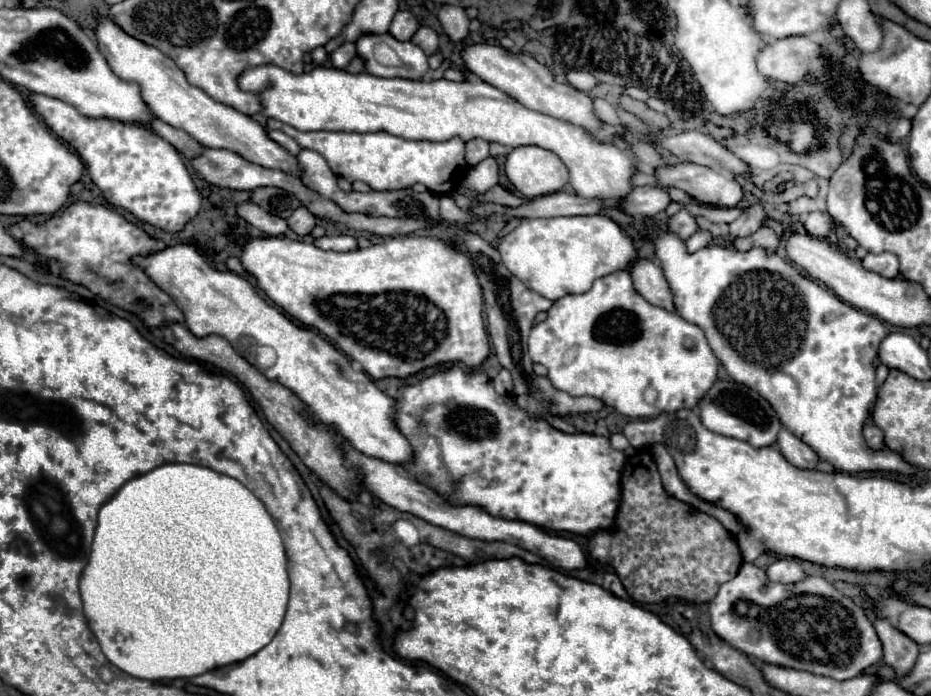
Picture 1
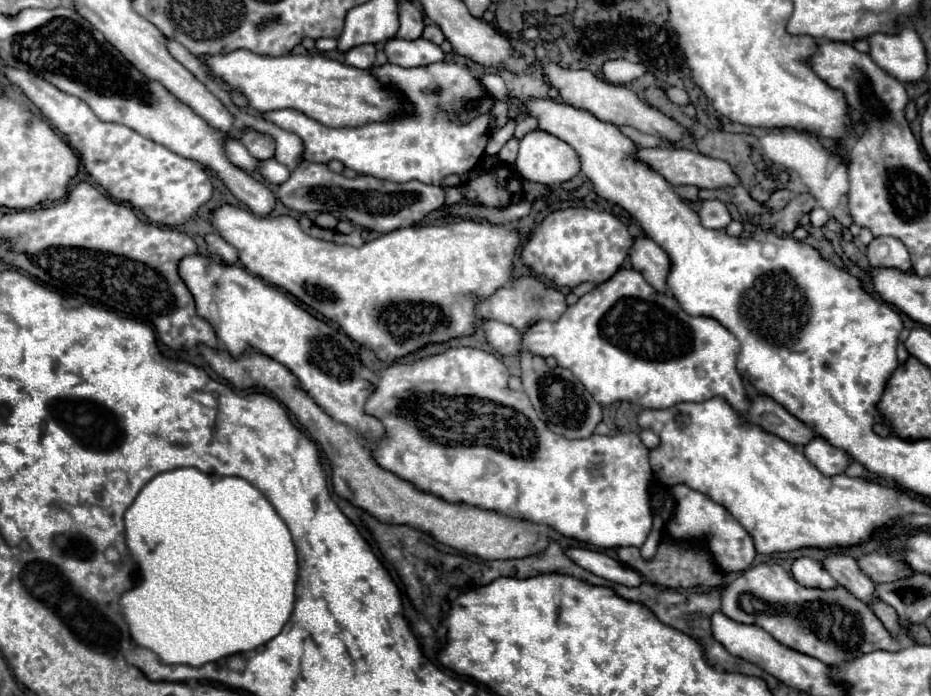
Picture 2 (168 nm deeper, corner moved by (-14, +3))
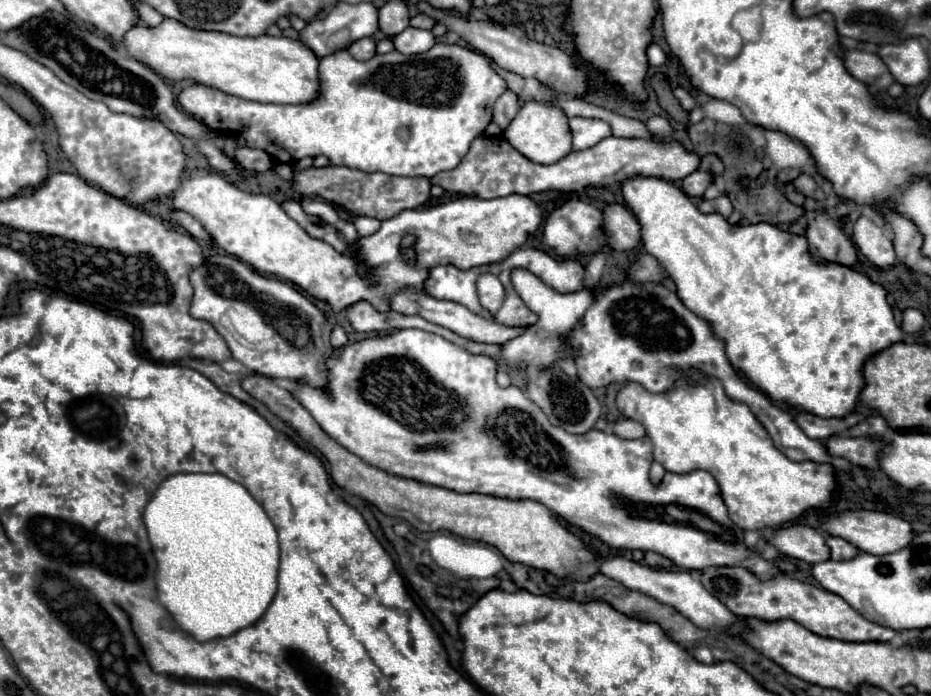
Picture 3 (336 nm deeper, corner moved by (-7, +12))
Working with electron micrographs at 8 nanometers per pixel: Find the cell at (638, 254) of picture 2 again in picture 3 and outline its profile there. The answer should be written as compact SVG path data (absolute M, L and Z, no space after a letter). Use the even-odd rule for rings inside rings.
M610 203L602 209L604 213L604 233L608 245L618 251L632 251L640 245L642 233L636 217L620 203ZM610 229L610 233L608 233Z

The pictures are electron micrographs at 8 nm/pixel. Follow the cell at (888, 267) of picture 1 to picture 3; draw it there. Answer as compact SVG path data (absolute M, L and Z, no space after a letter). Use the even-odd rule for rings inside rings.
M862 215L854 223L852 239L854 239L856 247L860 249L860 253L866 255L874 265L890 267L894 263L894 259L896 259L894 245L888 239L886 231L880 227L880 223Z

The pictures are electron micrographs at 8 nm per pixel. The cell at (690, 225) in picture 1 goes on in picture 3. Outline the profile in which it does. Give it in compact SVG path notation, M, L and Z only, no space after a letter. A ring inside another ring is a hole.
M716 197L716 199L712 199L712 201L702 201L702 203L698 205L698 209L700 209L702 213L718 213L718 215L722 215L724 219L728 219L730 213L732 213L732 203L730 203L728 197Z

